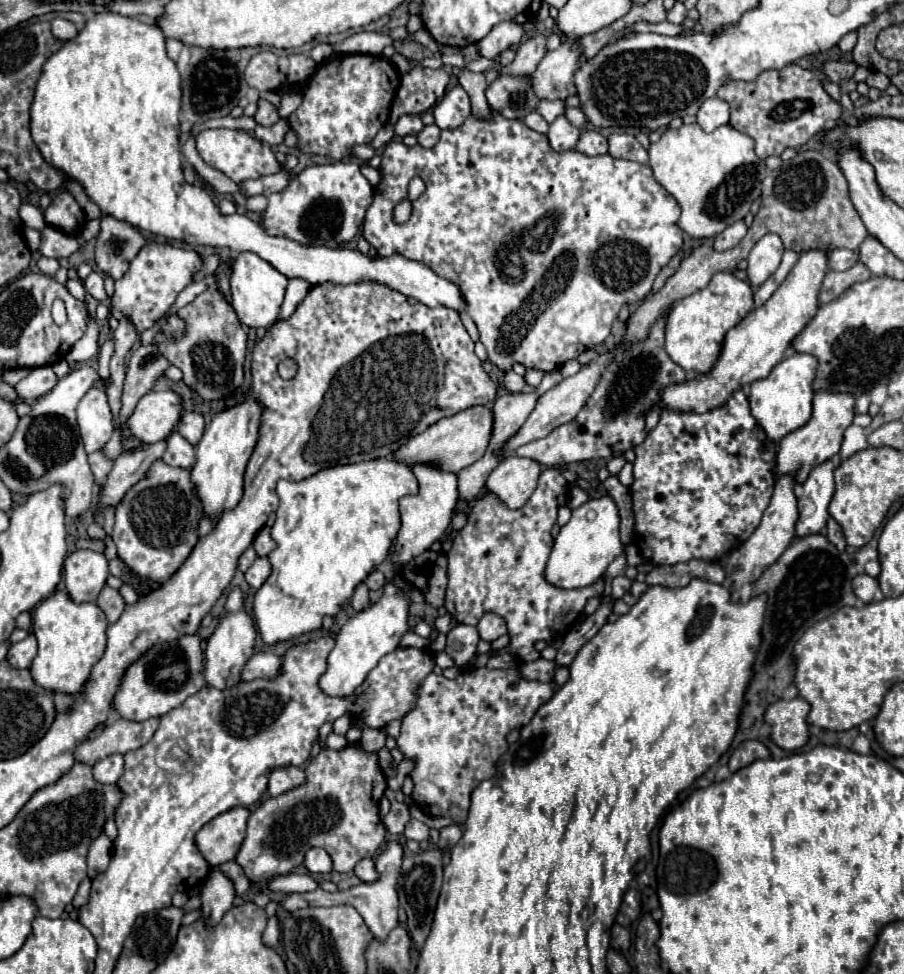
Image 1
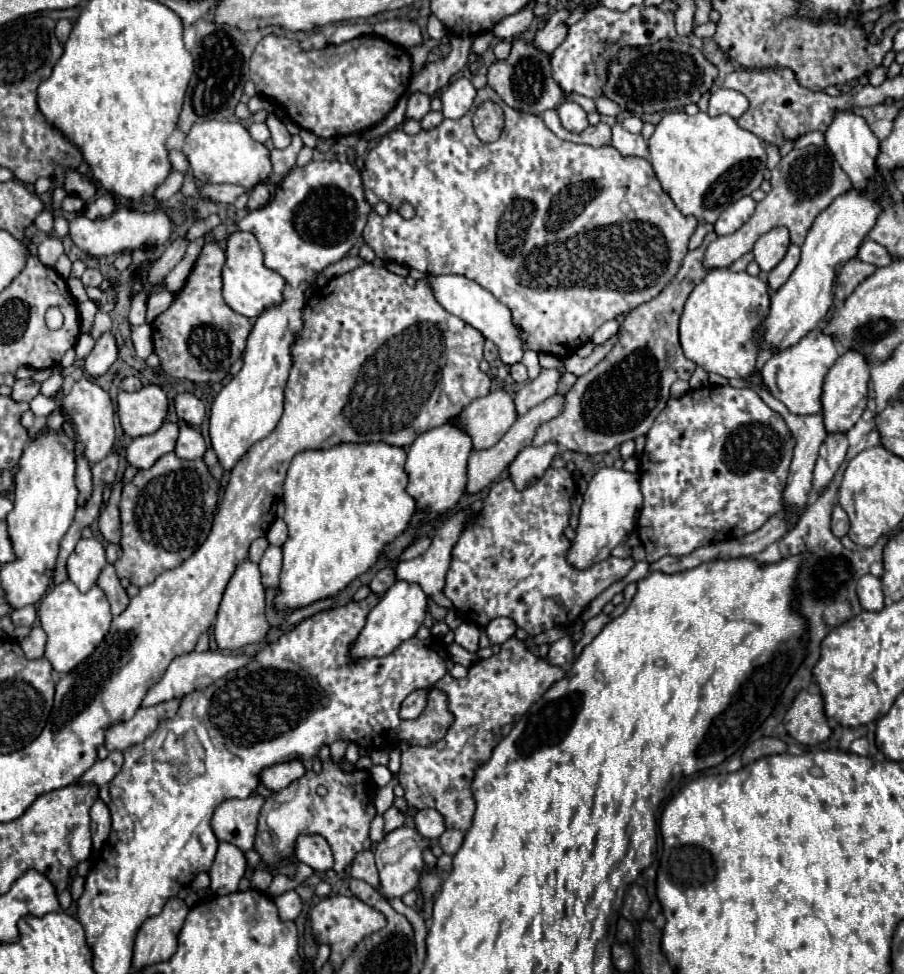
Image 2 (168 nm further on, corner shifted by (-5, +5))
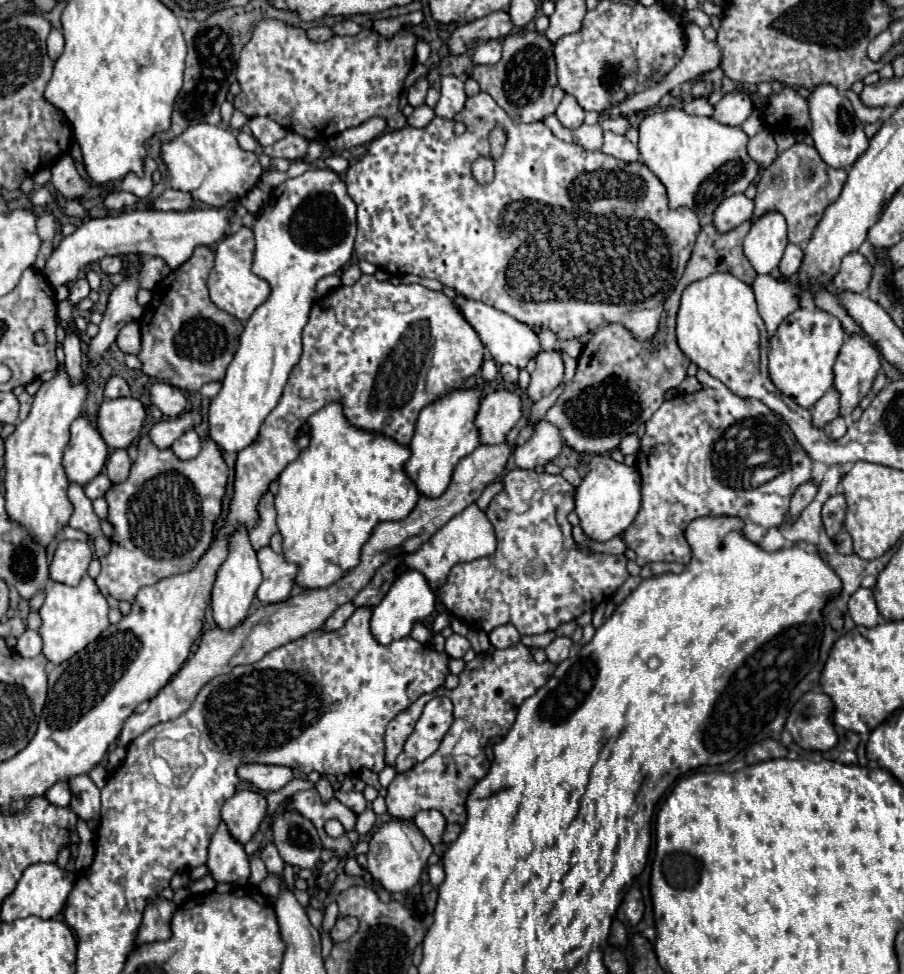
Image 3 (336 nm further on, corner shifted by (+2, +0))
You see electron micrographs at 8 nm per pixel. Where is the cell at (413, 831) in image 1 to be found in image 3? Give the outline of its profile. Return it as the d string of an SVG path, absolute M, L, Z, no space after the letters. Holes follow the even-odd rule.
M430 809L430 811L420 811L420 813L414 817L414 823L416 823L416 827L424 833L424 837L426 837L432 845L440 843L442 833L444 833L444 827L446 827L446 819L444 819L444 815L440 815L440 811L434 811L434 809Z

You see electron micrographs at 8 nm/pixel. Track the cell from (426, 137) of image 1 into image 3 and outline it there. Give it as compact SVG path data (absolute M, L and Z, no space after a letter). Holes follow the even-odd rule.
M424 105L424 107L416 107L412 111L412 115L408 117L408 125L420 129L420 127L426 127L432 119L434 119L434 111L428 105Z

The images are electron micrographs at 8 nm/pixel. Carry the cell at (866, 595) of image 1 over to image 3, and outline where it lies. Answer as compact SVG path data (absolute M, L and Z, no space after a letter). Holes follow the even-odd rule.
M860 587L856 593L852 593L850 601L848 601L848 611L850 611L850 615L852 615L856 625L874 627L880 621L872 589Z

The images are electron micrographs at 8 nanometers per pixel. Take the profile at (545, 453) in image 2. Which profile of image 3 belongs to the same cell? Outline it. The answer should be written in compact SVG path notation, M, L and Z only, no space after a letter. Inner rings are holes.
M538 423L532 439L514 449L514 461L518 469L536 469L538 465L546 465L556 459L562 451L562 439L556 427L550 423Z

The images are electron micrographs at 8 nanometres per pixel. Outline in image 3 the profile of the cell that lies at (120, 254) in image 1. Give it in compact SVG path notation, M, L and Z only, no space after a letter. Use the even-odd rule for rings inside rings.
M104 257L100 261L104 273L120 273L122 271L122 257Z

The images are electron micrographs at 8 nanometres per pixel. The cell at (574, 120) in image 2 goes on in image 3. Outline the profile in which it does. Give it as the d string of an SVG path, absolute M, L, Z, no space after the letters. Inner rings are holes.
M566 95L556 109L556 117L566 129L578 129L584 123L584 109L576 103L576 99Z

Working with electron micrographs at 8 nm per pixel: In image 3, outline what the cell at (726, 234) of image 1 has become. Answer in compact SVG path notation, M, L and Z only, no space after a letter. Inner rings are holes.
M732 195L714 211L714 227L718 233L728 233L748 221L754 213L754 201L746 195Z

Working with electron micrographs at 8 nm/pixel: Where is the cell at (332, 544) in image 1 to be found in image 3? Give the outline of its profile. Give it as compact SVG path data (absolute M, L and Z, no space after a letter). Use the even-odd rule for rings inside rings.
M340 403L322 407L308 425L310 447L278 477L276 513L284 539L282 555L298 565L294 583L302 589L320 589L354 569L376 525L408 517L420 495L402 469L410 457L408 447L348 425Z

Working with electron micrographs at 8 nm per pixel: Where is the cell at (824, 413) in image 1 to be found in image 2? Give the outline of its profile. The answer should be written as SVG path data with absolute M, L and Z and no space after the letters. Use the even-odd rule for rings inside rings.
M847 350L843 356L837 358L823 386L823 416L827 432L847 432L861 418L867 406L867 382L869 382L869 362L863 354Z

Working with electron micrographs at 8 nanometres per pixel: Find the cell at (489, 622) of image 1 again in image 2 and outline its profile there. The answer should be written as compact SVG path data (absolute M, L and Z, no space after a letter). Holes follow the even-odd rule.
M495 618L485 626L485 630L487 630L491 644L503 644L507 638L511 638L515 634L517 626L511 618Z

